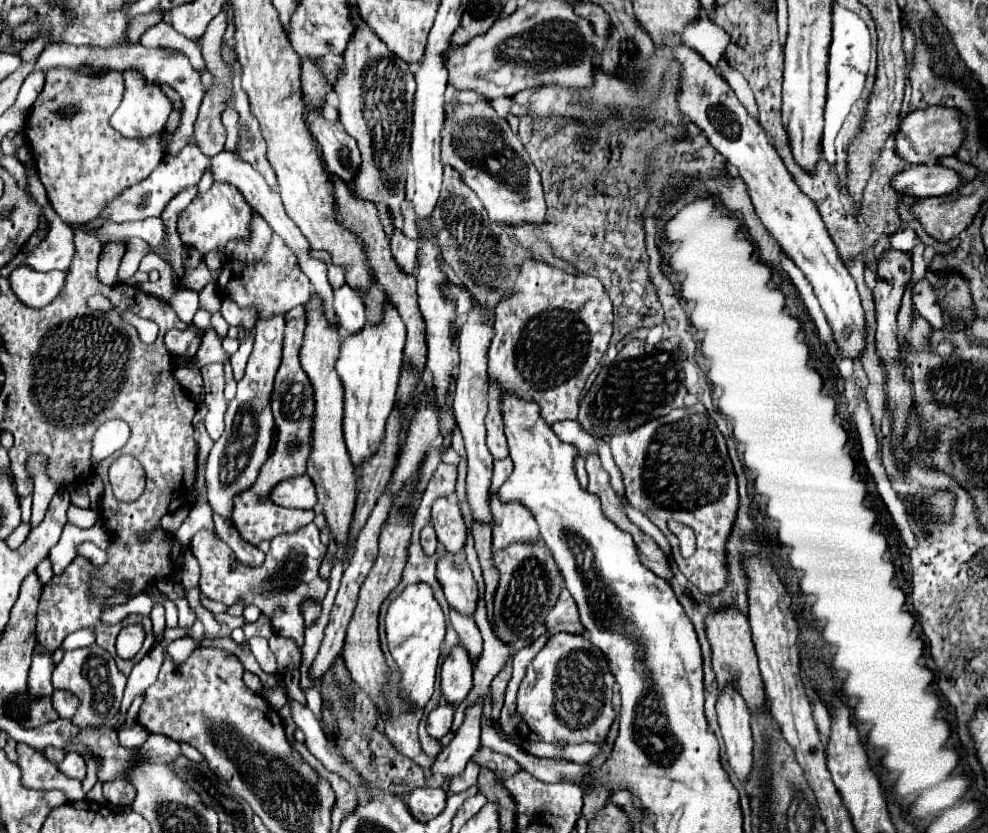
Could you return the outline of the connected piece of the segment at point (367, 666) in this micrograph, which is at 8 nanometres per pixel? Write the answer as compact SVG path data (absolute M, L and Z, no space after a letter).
M408 481L404 485L404 489L400 491L400 495L396 497L396 503L394 503L394 511L390 513L388 517L388 523L382 527L380 531L380 553L378 553L378 559L372 567L372 571L368 573L368 577L364 579L362 583L362 589L360 589L360 597L358 597L358 605L354 609L354 617L348 625L348 631L346 631L346 643L344 643L344 649L342 649L342 657L346 661L346 667L352 675L352 681L374 701L376 709L380 713L390 713L388 711L388 701L382 699L382 687L386 683L386 677L390 675L390 667L386 663L386 657L380 649L380 637L378 637L378 615L380 615L380 607L384 603L384 599L390 595L390 591L394 587L398 587L398 583L402 581L402 569L404 569L404 563L406 563L406 549L408 549L408 543L410 543L410 533L412 533L412 525L410 525L410 517L408 515L402 515L400 513L400 507L408 503L410 499L410 489L412 489L412 481Z

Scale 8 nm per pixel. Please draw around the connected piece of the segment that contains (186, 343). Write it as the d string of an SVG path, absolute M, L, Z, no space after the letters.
M172 329L166 333L164 343L166 343L166 349L180 361L190 361L200 347L200 339L196 337L194 329L190 329L190 331L188 329L184 329L184 331Z

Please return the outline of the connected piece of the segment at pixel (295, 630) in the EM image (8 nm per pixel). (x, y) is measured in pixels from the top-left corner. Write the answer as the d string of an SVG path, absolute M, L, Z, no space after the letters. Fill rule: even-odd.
M314 523L298 529L296 533L286 533L286 535L274 537L262 567L238 565L238 569L230 573L230 563L236 559L232 549L208 531L196 533L190 541L190 549L202 569L200 591L208 599L222 601L224 605L234 605L238 601L238 597L242 597L244 605L254 603L256 607L260 607L262 613L272 615L272 624L276 633L292 637L298 647L304 645L306 626L304 617L300 613L300 605L308 597L322 601L326 595L326 589L328 589L328 581L320 579L320 575L318 575L318 567L326 555L326 545L322 545L320 531ZM278 607L282 607L282 611L276 611Z

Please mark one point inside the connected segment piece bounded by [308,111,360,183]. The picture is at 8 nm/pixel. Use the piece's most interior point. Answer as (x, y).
(341, 156)

